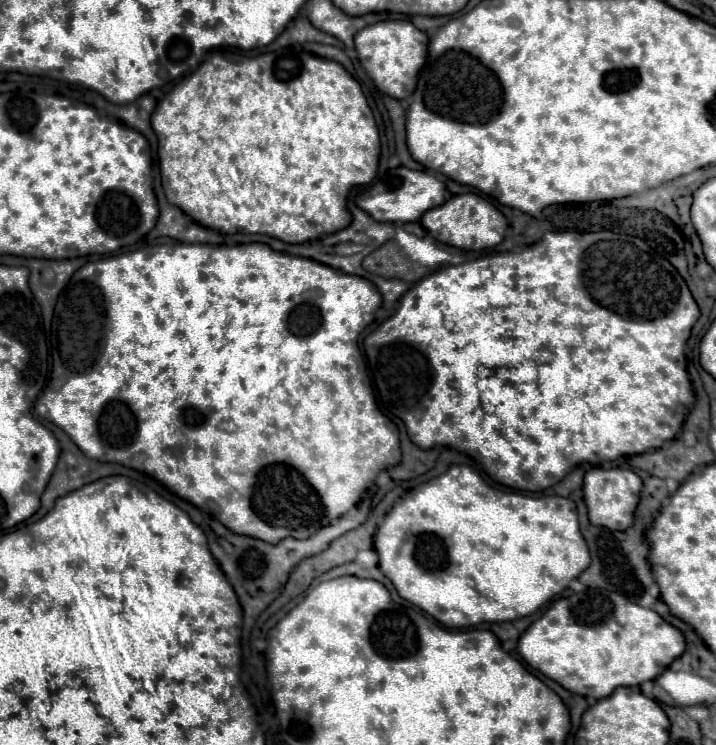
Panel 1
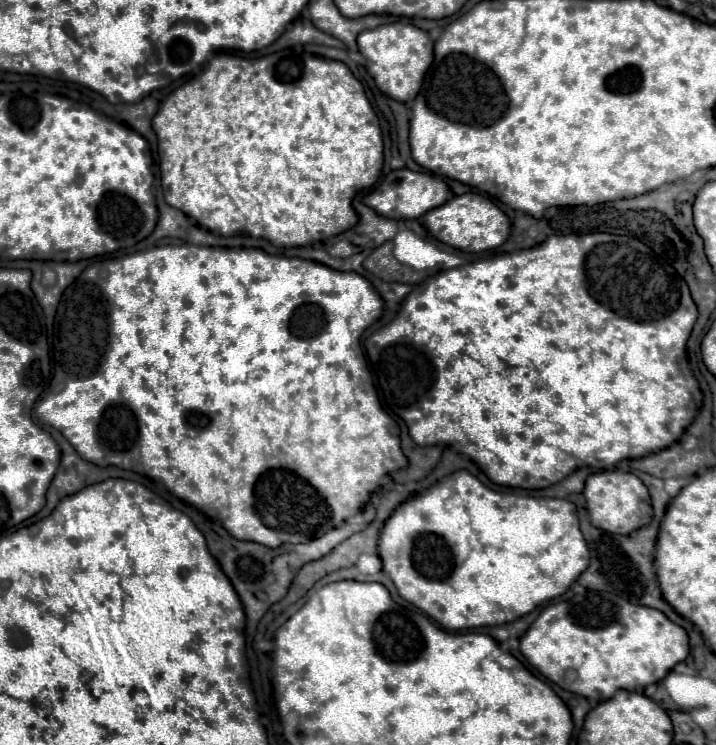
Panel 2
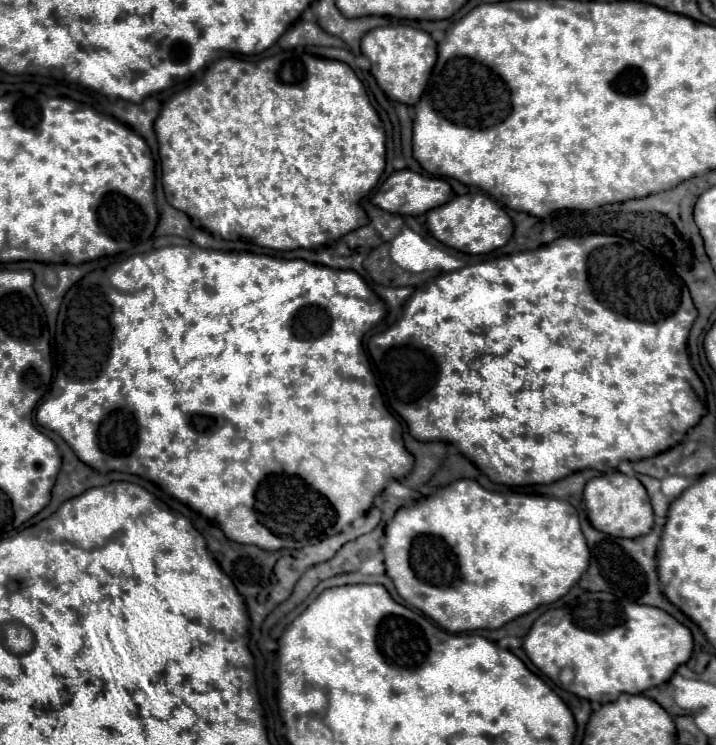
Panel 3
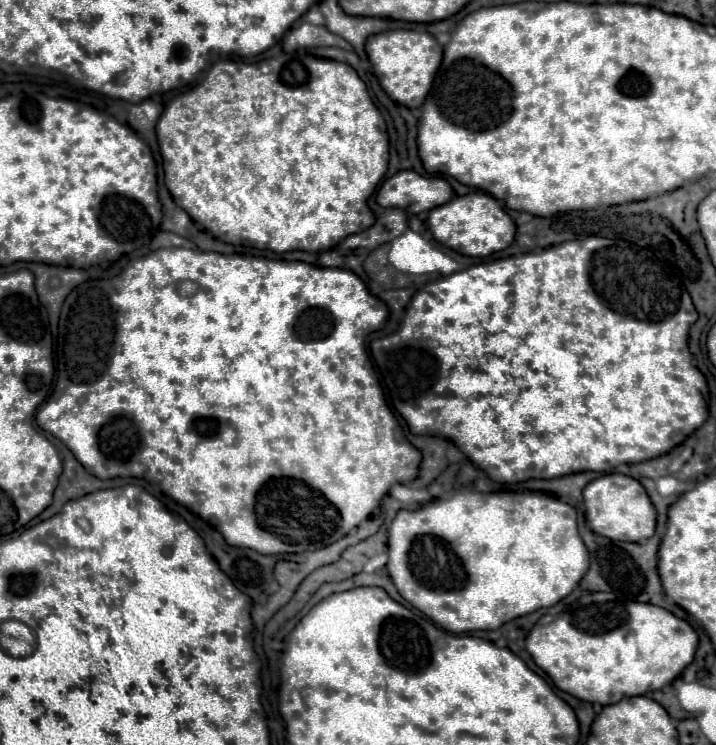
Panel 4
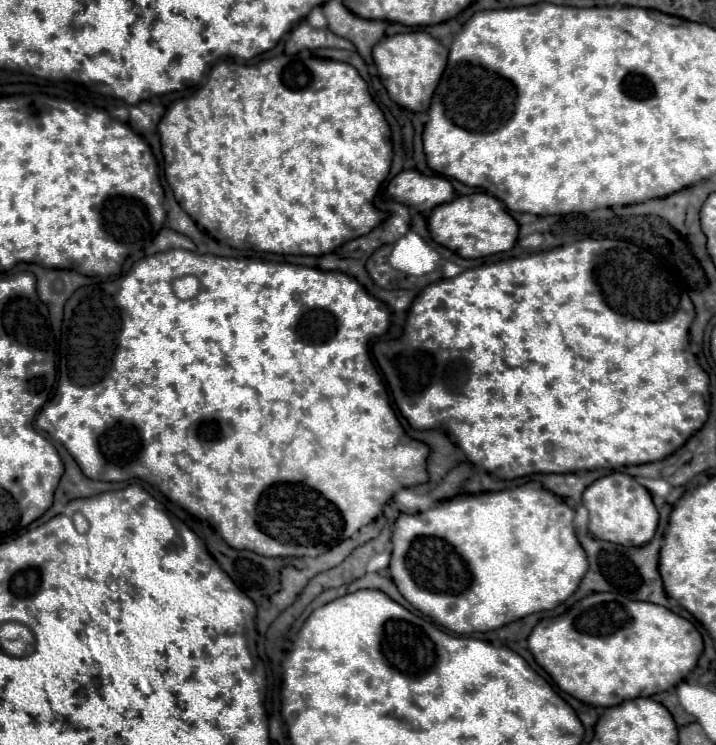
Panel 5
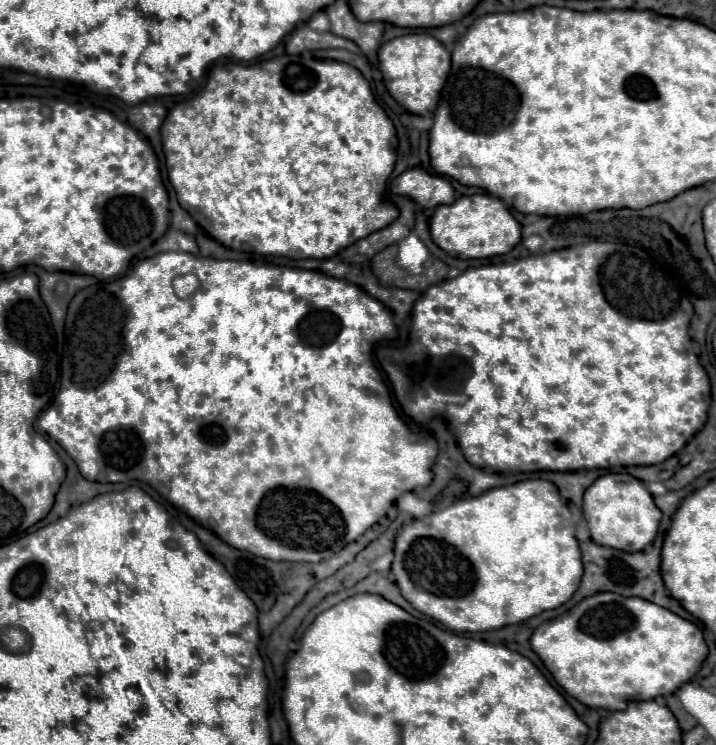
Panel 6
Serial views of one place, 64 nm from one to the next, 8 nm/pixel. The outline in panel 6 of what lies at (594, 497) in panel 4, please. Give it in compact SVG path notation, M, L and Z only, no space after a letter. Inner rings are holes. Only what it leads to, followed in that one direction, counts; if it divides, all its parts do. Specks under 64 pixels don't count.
M606 474L600 476L584 492L584 516L588 522L590 536L596 544L618 548L624 552L638 552L652 544L662 512L652 500L652 494L644 484L630 474Z

